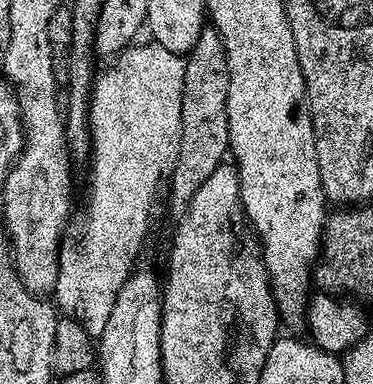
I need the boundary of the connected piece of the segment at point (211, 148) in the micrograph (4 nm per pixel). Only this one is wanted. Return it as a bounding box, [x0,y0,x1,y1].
[170,27,228,215]

